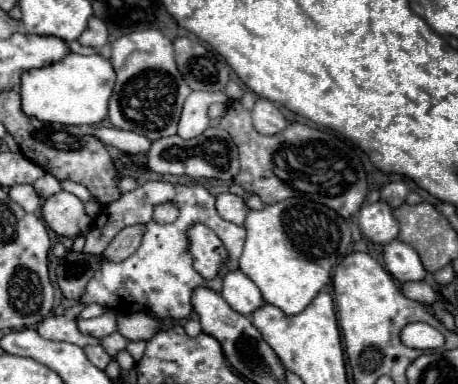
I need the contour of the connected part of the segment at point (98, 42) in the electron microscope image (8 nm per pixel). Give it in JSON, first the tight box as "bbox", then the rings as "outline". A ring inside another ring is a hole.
{"bbox":[78,17,108,47],"outline":[[[92,17],[88,23],[88,29],[82,33],[82,37],[78,39],[82,45],[90,45],[90,47],[104,47],[108,43],[108,29],[106,23],[98,17]]]}

